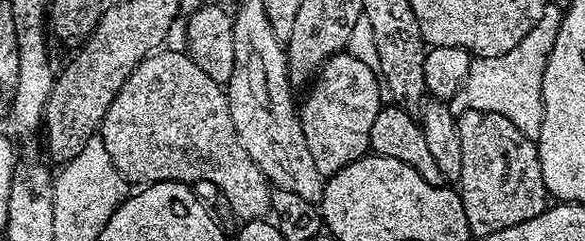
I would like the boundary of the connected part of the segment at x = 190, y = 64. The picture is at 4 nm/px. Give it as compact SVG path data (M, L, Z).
M159 51L142 60L109 106L100 127L108 158L112 158L116 170L120 170L120 174L131 185L159 184L165 180L207 180L222 191L224 198L228 198L228 206L239 221L269 217L272 185L256 166L256 162L248 158L248 150L240 146L240 138L236 138L230 101L223 85L208 78L185 51L166 51Z

